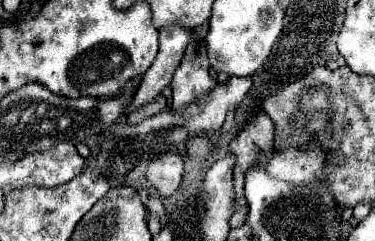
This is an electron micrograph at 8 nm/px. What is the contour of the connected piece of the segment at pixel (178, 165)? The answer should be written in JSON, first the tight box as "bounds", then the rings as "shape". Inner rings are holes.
{"bounds":[147,153,183,197],"shape":[[[163,153],[161,157],[149,161],[147,181],[159,191],[161,197],[171,197],[183,177],[183,159],[175,153]]]}

